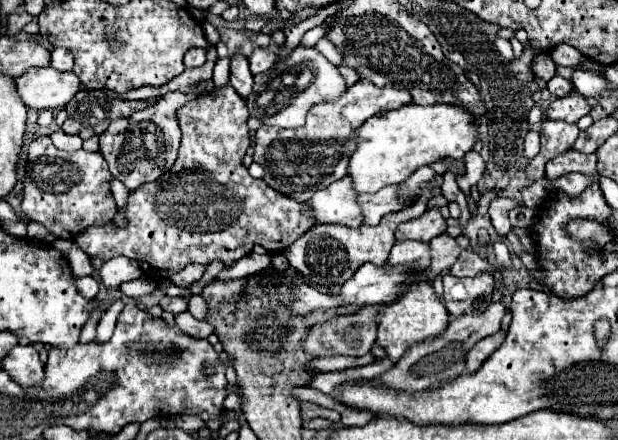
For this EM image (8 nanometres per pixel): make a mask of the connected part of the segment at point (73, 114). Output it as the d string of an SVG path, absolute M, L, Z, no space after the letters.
M81 90L65 106L67 120L61 126L65 134L77 134L83 140L99 136L105 132L111 120L119 116L129 116L137 110L147 108L151 102L123 102L105 90Z

